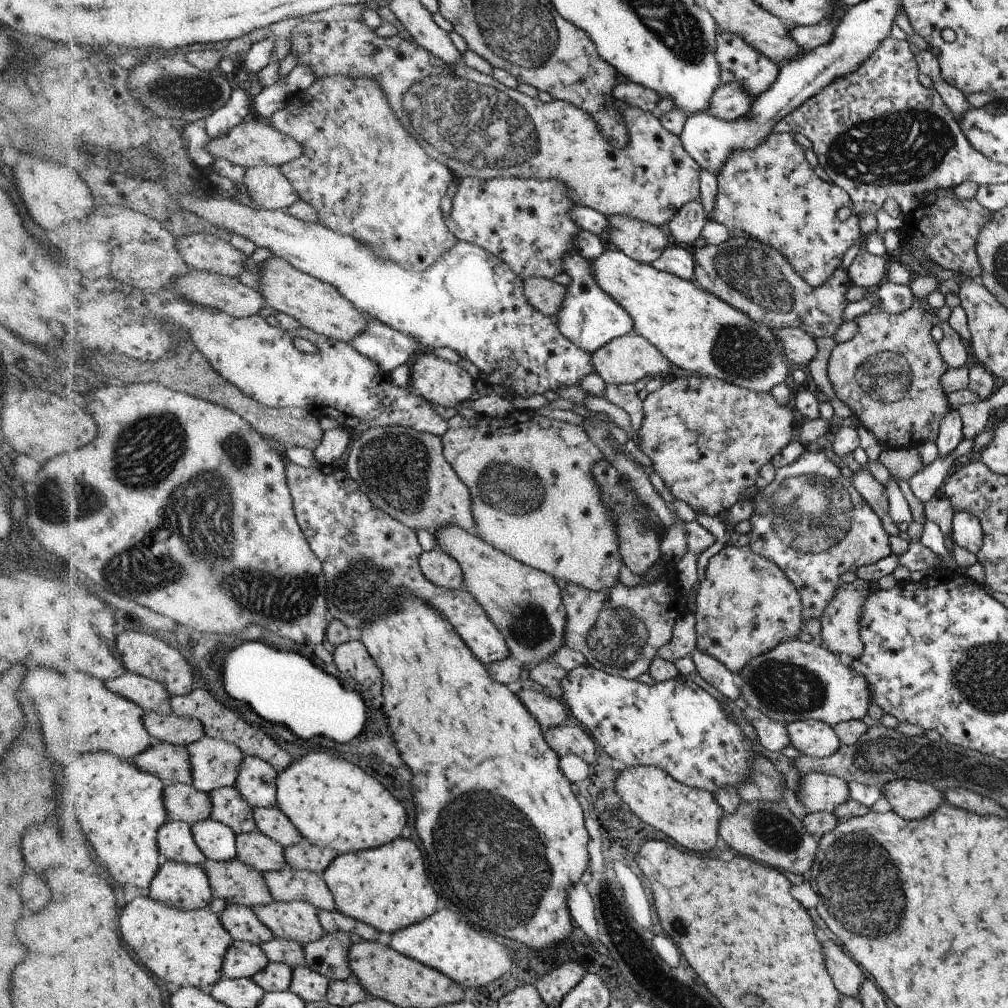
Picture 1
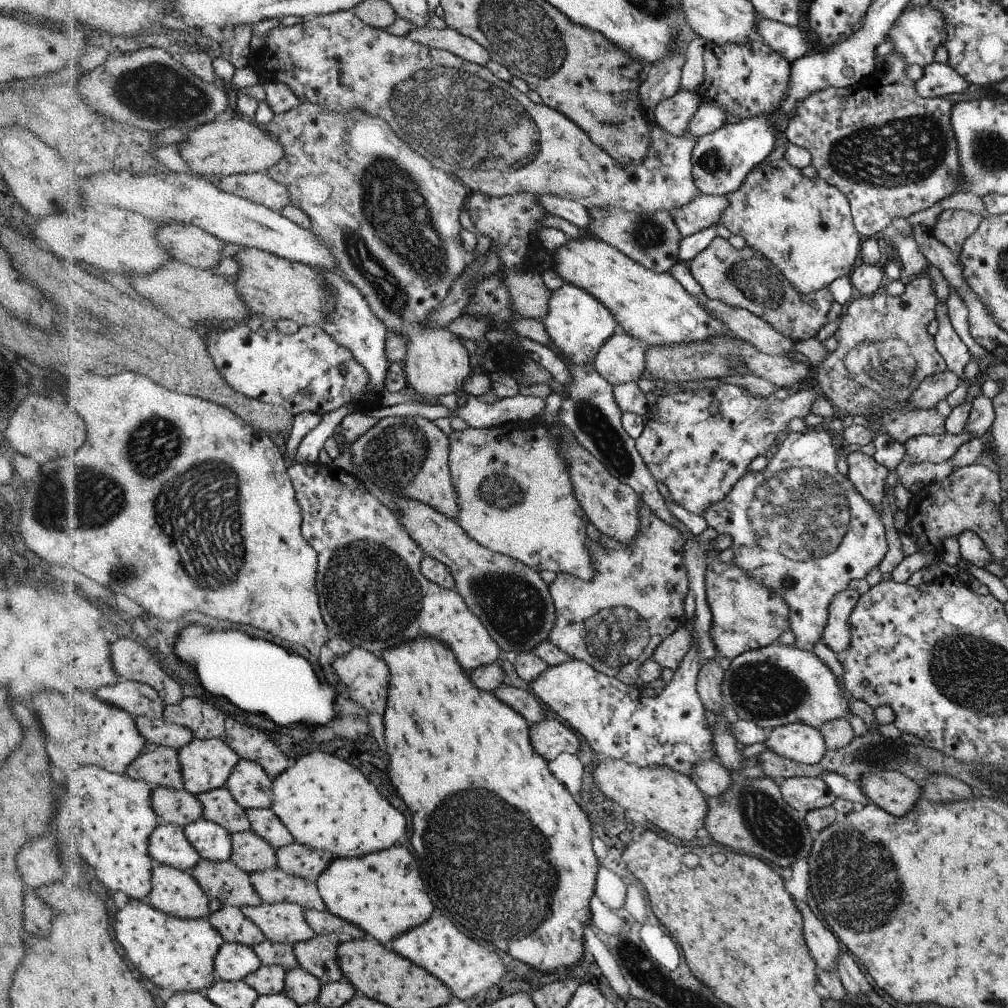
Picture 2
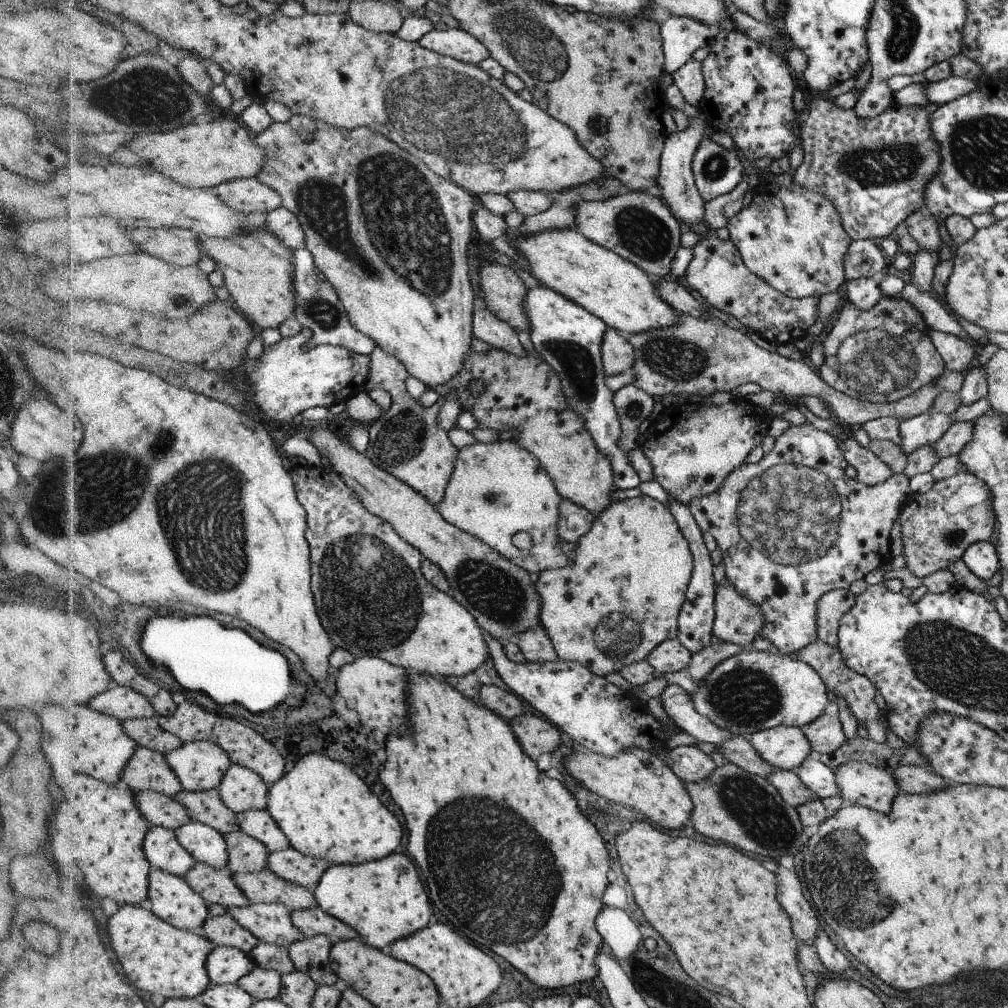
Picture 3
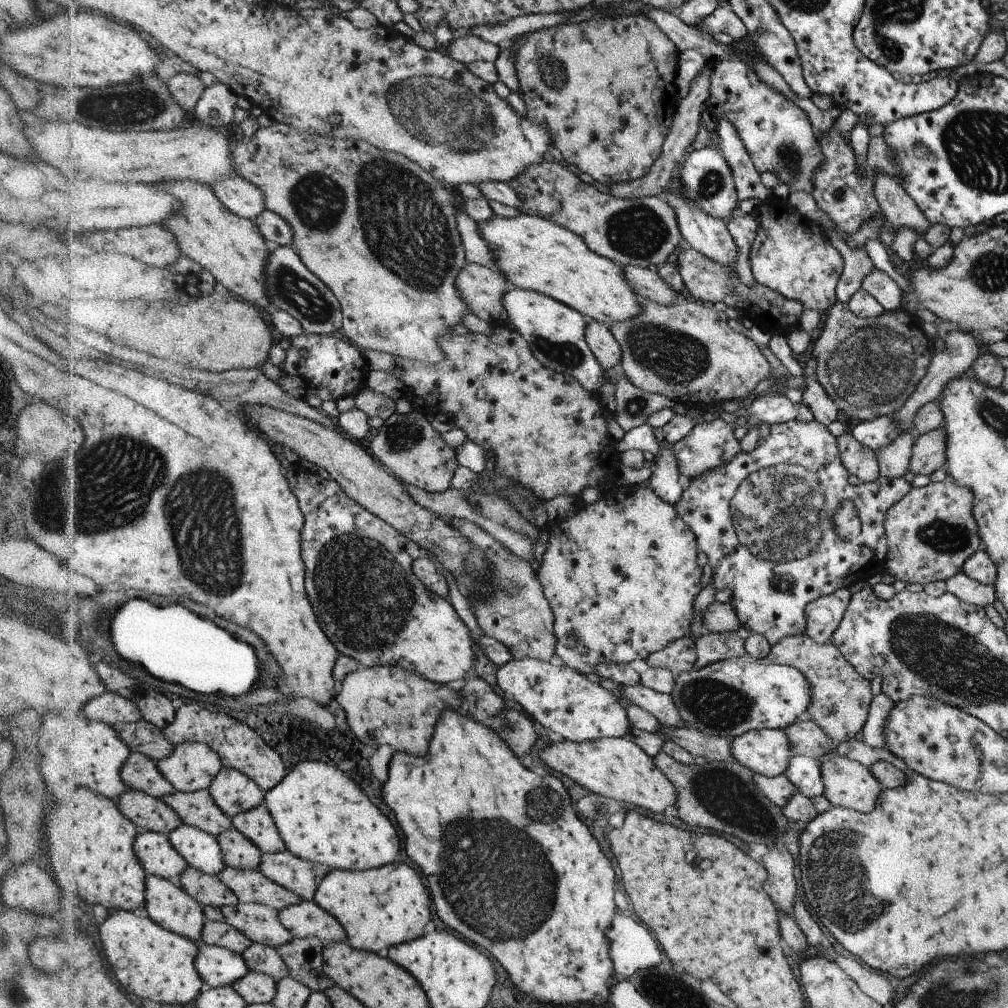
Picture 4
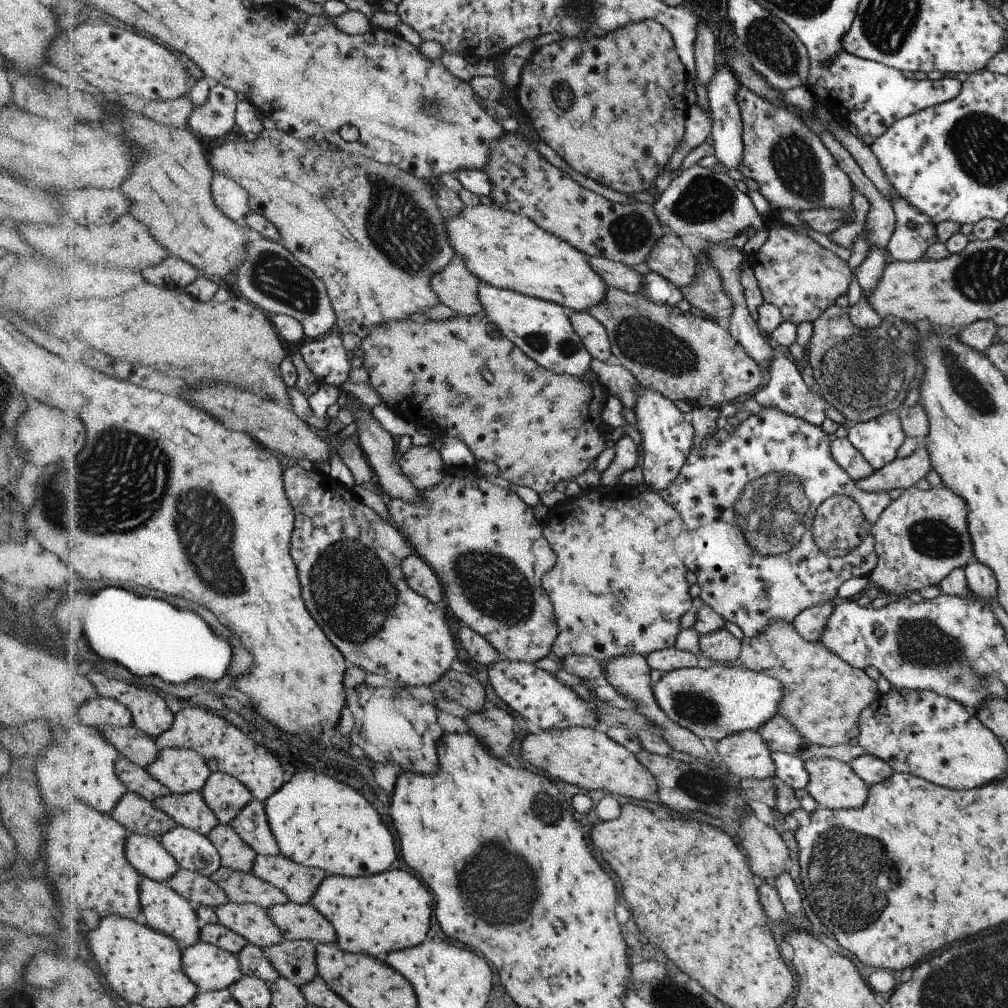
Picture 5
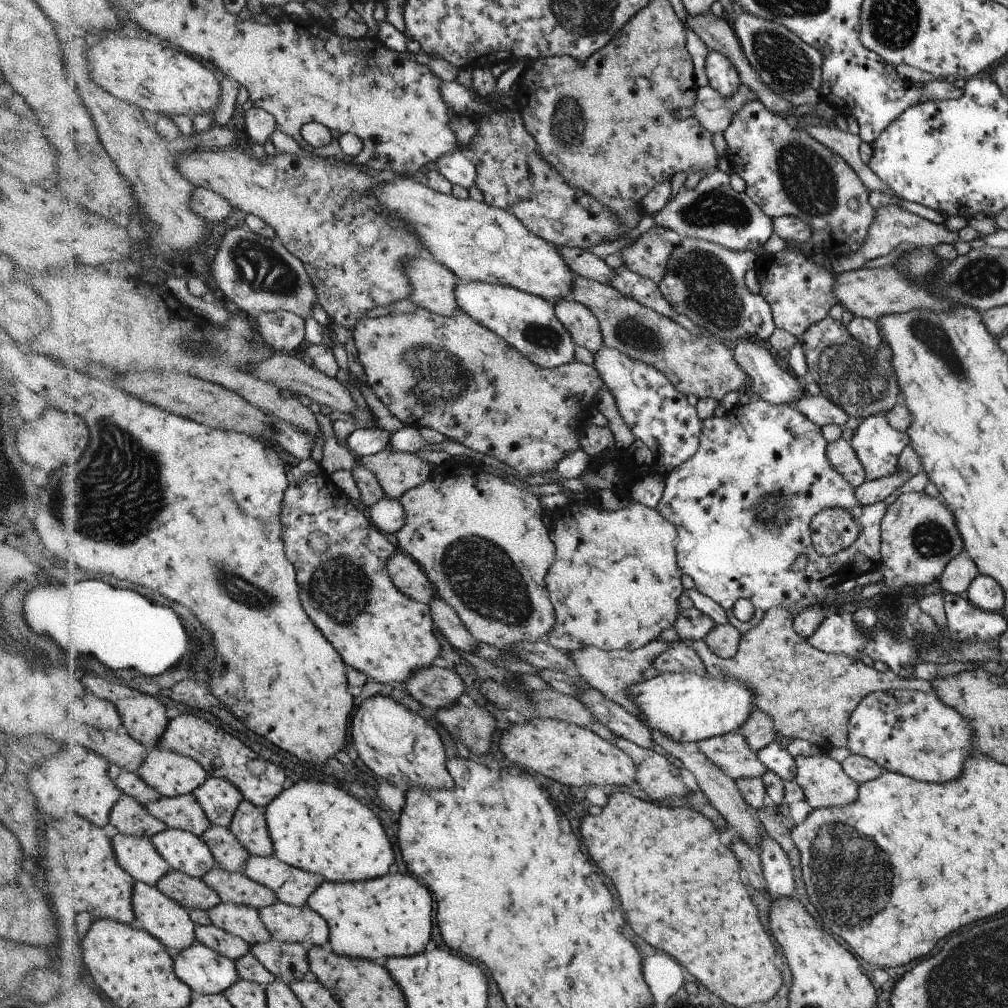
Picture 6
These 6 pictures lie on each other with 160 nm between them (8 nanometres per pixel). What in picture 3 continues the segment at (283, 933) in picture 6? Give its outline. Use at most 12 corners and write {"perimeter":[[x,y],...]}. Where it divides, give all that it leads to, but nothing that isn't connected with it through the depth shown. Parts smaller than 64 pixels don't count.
{"perimeter":[[317,905],[293,912],[306,937],[333,943],[359,939],[356,931]]}

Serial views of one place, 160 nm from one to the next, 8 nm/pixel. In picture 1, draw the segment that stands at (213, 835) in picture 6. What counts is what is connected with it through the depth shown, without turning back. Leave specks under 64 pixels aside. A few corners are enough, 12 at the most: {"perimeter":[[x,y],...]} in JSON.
{"perimeter":[[258,830],[238,835],[239,858],[263,873],[288,865],[286,847]]}

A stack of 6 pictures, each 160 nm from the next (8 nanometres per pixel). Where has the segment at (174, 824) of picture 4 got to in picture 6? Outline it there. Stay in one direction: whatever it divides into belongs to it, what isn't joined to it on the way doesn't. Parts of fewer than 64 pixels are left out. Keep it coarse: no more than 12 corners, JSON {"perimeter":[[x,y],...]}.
{"perimeter":[[124,794],[111,829],[153,839],[169,826],[137,798]]}

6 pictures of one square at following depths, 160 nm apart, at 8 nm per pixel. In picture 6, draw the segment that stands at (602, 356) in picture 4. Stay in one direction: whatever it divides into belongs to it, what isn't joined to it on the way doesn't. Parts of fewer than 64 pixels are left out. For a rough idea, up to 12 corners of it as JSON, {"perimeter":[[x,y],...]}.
{"perimeter":[[571,297],[554,301],[574,344],[592,354],[604,348],[601,325]]}

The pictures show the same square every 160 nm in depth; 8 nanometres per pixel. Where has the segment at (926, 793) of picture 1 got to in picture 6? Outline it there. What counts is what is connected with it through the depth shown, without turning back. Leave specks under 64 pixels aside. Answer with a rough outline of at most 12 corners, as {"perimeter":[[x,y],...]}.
{"perimeter":[[820,751],[795,756],[793,780],[813,809],[857,800],[860,784]]}

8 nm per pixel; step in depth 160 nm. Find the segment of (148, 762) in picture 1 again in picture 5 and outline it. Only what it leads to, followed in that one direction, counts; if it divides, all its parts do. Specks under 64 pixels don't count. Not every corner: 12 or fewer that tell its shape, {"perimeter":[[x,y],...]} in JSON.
{"perimeter":[[123,755],[118,776],[131,792],[155,802],[173,794],[148,767]]}

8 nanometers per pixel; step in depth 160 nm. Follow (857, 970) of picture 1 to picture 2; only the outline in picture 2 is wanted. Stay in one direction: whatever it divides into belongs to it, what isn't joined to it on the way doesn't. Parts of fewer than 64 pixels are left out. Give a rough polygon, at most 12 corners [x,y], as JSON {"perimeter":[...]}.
{"perimeter":[[796,900],[806,926],[806,944],[822,971],[836,971],[837,937]]}

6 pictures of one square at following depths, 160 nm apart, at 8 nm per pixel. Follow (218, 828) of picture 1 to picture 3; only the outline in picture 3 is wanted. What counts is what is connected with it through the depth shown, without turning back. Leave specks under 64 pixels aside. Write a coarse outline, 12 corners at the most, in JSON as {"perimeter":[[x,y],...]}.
{"perimeter":[[192,821],[177,831],[198,862],[230,868],[225,835]]}

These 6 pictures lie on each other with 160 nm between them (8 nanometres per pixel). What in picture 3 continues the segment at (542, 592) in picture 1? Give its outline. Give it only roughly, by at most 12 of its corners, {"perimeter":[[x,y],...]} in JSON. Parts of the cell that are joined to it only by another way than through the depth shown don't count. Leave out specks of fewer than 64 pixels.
{"perimeter":[[332,430],[309,438],[506,642],[542,626],[528,571]]}

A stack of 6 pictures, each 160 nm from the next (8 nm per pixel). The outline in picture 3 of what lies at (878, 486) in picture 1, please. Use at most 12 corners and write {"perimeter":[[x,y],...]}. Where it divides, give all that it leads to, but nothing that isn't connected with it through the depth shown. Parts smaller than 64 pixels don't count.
{"perimeter":[[855,438],[844,442],[856,481],[876,486],[893,477],[886,462]]}

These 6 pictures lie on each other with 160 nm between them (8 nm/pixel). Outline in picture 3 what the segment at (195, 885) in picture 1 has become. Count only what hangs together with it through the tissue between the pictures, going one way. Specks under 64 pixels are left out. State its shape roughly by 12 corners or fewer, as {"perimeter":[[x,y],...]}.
{"perimeter":[[151,875],[153,912],[180,929],[204,930],[210,904],[188,879]]}

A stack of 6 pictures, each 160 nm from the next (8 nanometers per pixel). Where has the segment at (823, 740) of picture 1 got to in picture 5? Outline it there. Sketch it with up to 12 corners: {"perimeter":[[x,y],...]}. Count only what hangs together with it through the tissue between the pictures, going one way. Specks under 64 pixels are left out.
{"perimeter":[[760,731],[716,744],[723,765],[742,779],[770,779],[773,752]]}

